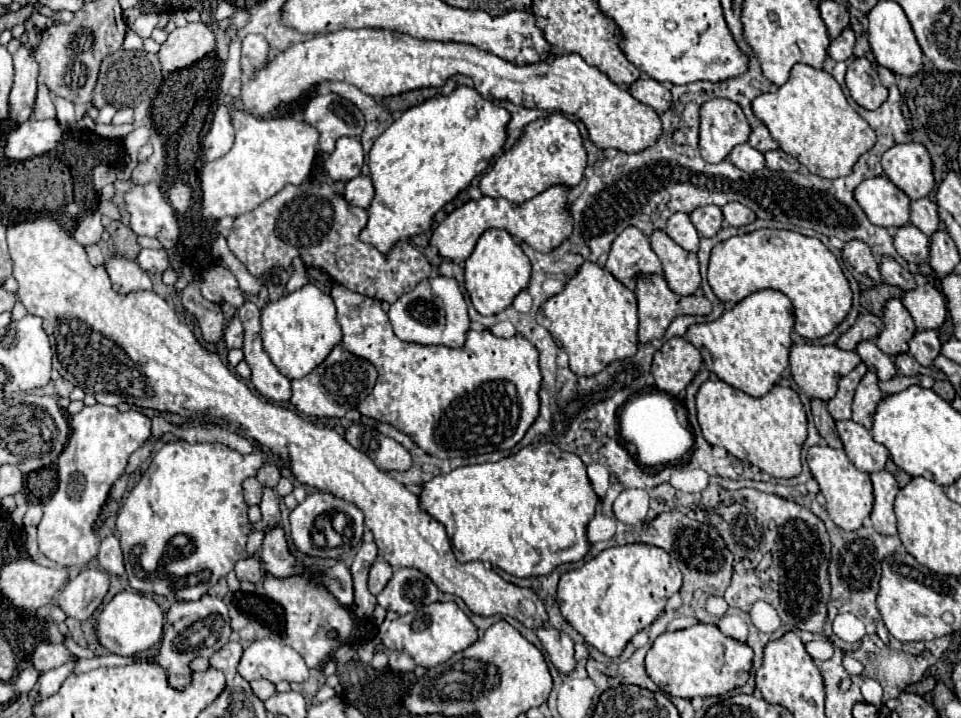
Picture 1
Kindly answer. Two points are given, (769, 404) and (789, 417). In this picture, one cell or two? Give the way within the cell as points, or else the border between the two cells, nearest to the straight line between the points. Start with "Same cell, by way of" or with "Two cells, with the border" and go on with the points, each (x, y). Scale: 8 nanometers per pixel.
Same cell, by way of (777, 414)

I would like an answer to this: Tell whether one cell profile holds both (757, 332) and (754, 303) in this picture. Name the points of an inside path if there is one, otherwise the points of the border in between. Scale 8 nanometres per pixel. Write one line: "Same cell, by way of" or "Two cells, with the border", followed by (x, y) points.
Same cell, by way of (752, 318)

